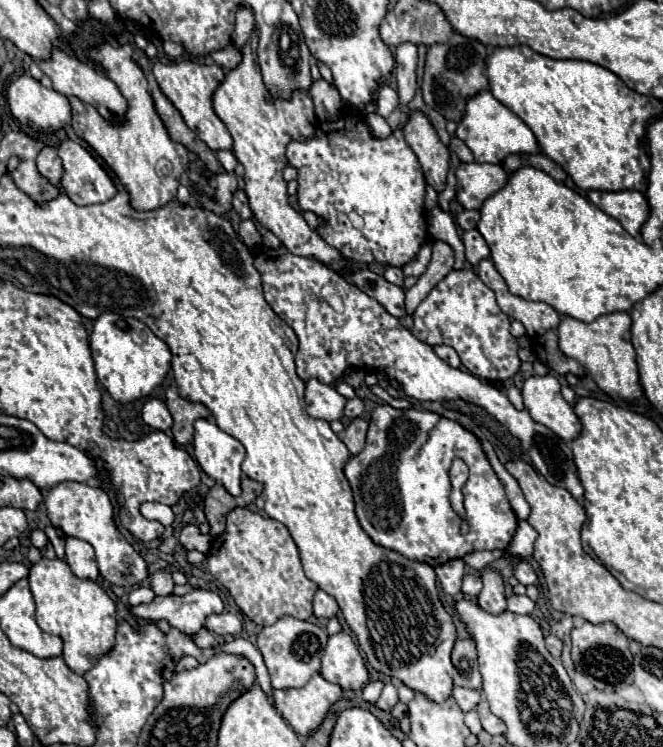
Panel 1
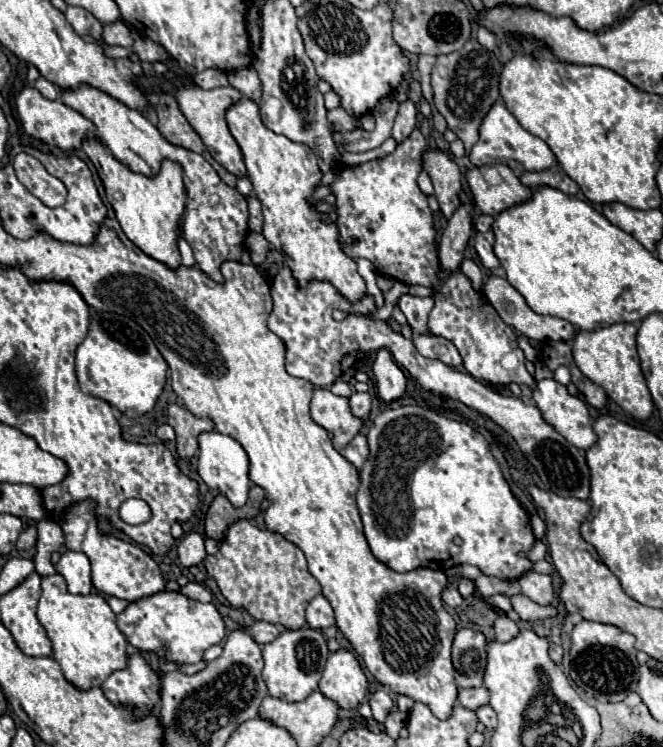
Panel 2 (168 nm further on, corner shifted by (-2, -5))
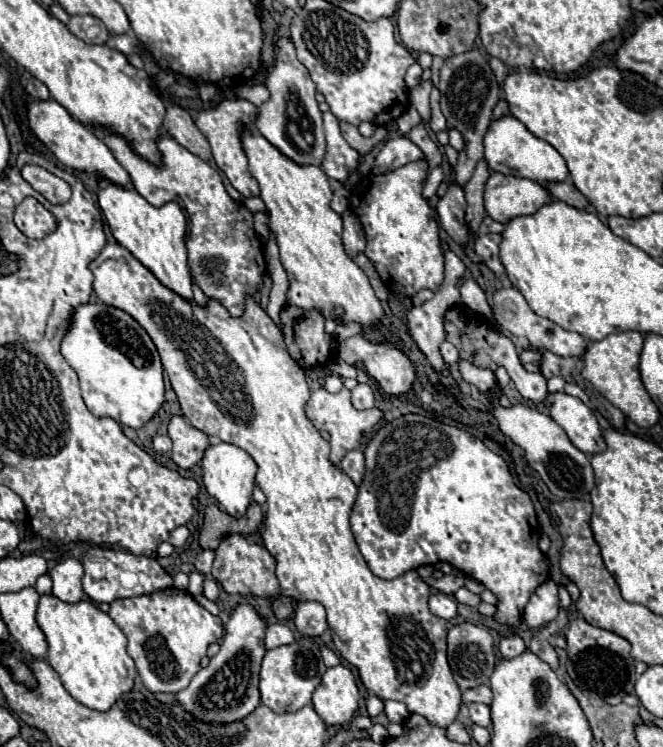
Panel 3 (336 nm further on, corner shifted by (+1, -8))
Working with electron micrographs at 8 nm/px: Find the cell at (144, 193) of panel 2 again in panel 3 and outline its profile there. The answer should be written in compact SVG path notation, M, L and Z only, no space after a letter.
M99 181L97 193L99 193L99 207L119 245L131 251L131 255L137 261L141 261L167 289L171 289L173 293L177 293L187 301L193 301L191 275L187 267L187 247L183 241L187 219L179 209L179 205L167 203L163 207L153 207L135 189L117 187L109 181Z

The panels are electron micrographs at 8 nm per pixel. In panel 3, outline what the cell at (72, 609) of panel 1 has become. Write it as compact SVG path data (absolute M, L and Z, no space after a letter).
M43 595L37 623L49 643L47 661L59 673L63 687L73 699L95 711L109 711L121 695L133 689L137 669L127 653L127 637L95 603L79 601L73 605L53 595Z

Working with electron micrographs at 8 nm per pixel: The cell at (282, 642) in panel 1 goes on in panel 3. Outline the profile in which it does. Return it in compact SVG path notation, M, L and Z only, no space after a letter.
M299 637L291 645L267 651L263 657L261 681L259 681L261 703L267 705L273 713L291 713L299 711L305 705L311 705L311 695L315 687L321 683L325 669L327 667L323 665L321 651L311 637Z

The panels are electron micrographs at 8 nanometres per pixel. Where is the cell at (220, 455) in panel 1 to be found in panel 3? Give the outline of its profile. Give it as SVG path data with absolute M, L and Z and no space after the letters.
M217 443L209 445L205 457L203 457L203 483L205 489L211 497L215 497L221 507L235 519L241 519L251 505L251 495L255 487L255 473L257 473L257 463L249 453L243 449L229 445L229 443Z

